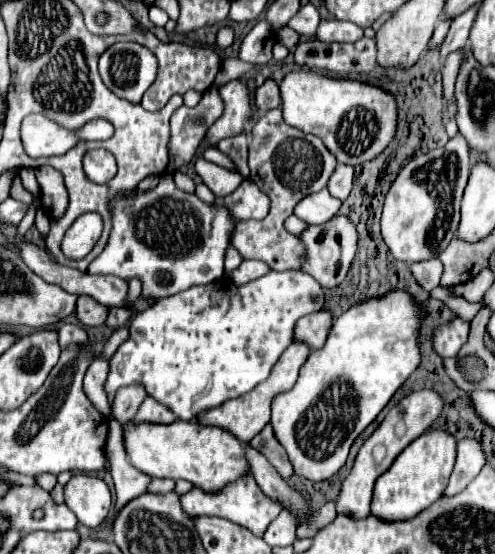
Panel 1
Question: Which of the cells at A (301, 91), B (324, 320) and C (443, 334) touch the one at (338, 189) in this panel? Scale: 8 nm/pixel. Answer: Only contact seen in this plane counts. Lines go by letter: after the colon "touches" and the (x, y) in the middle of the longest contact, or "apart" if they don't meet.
A: touches (348, 164)
B: apart
C: apart

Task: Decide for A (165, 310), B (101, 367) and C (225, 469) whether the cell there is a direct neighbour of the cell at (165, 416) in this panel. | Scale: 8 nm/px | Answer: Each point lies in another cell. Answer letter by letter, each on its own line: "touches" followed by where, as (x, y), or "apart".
A: touches (164, 404)
B: apart
C: touches (155, 422)

